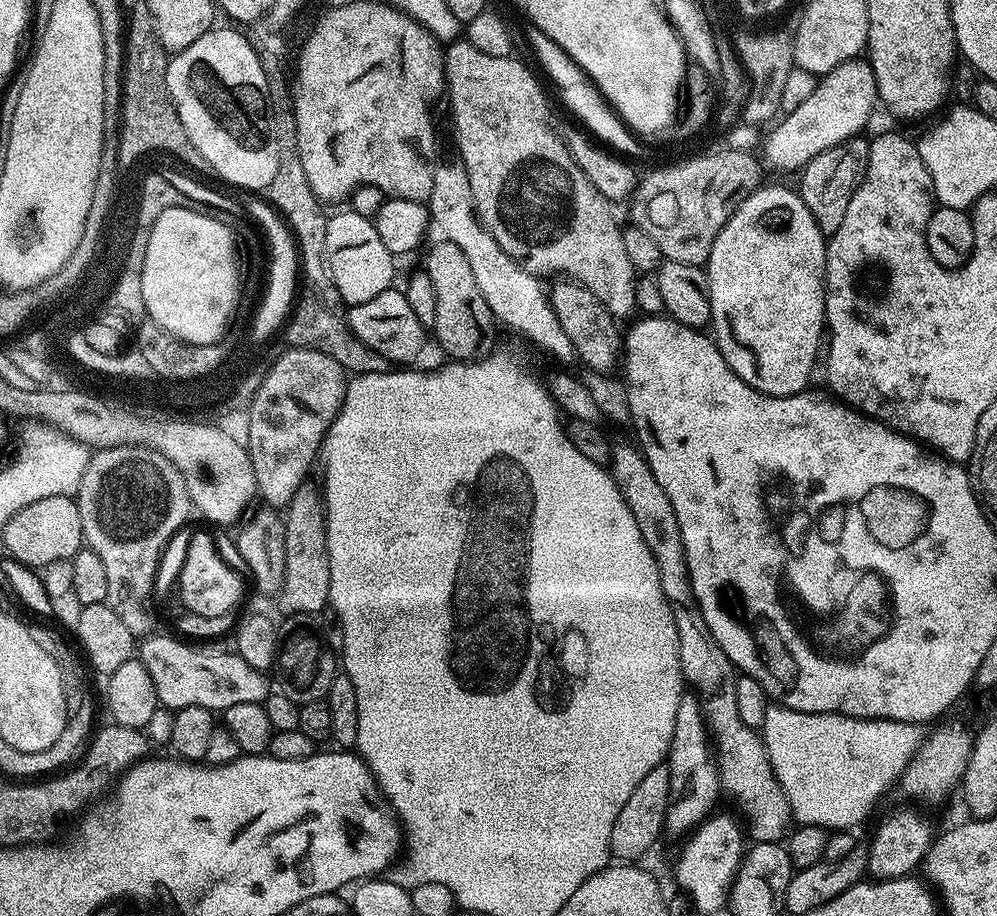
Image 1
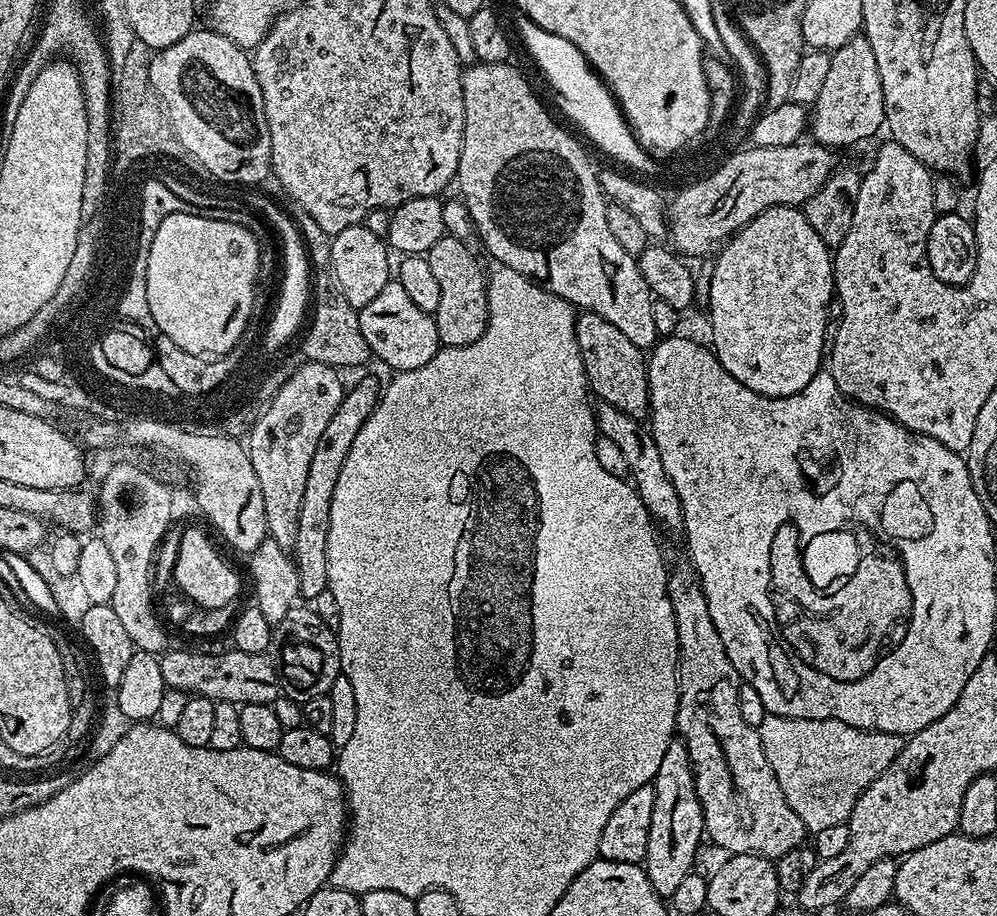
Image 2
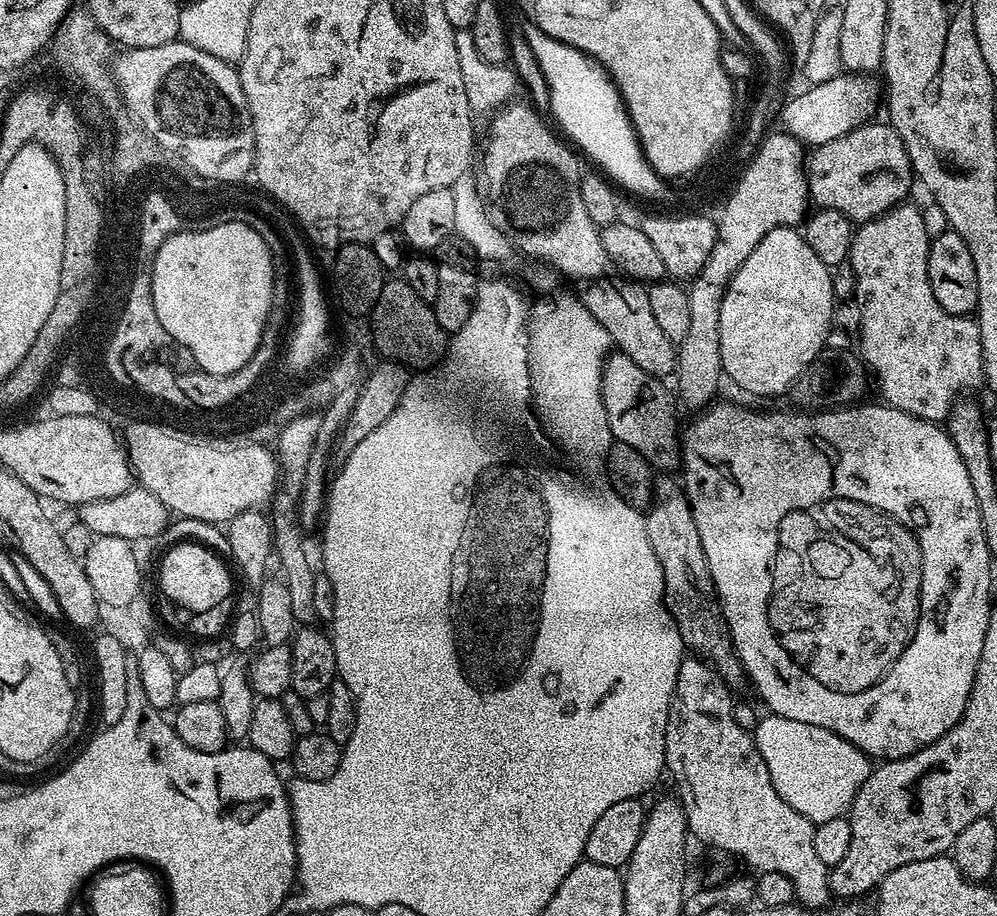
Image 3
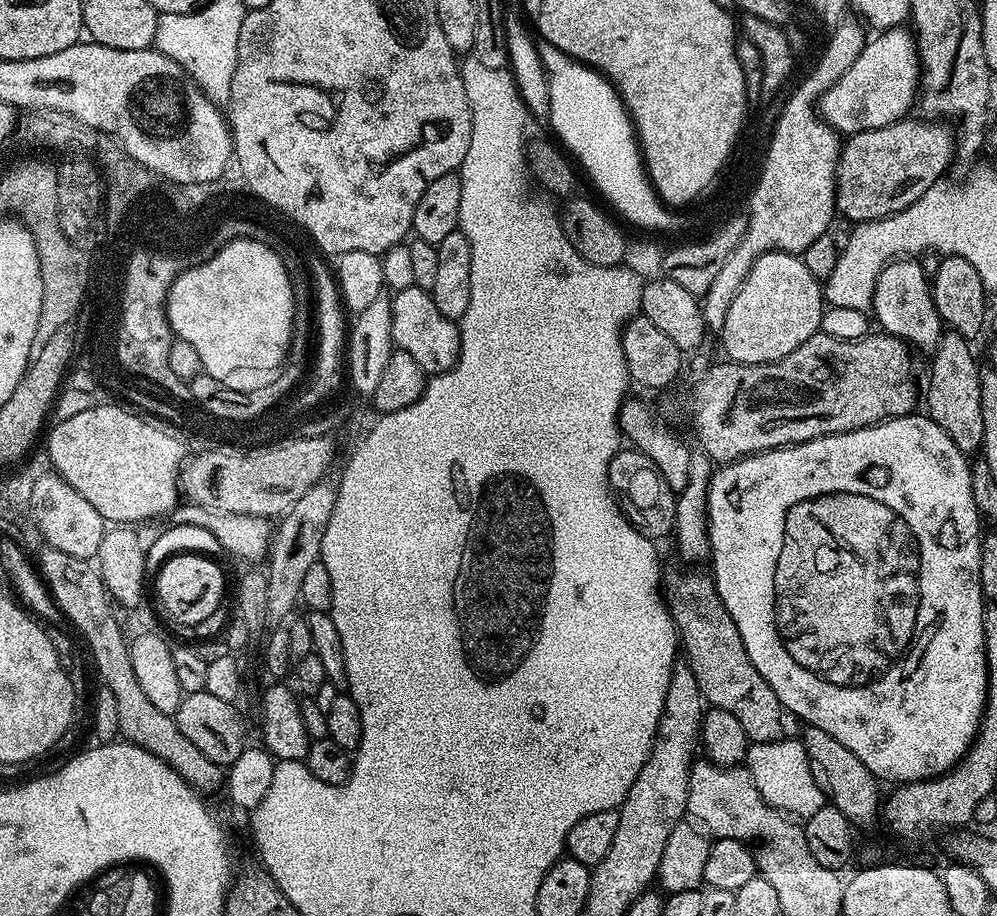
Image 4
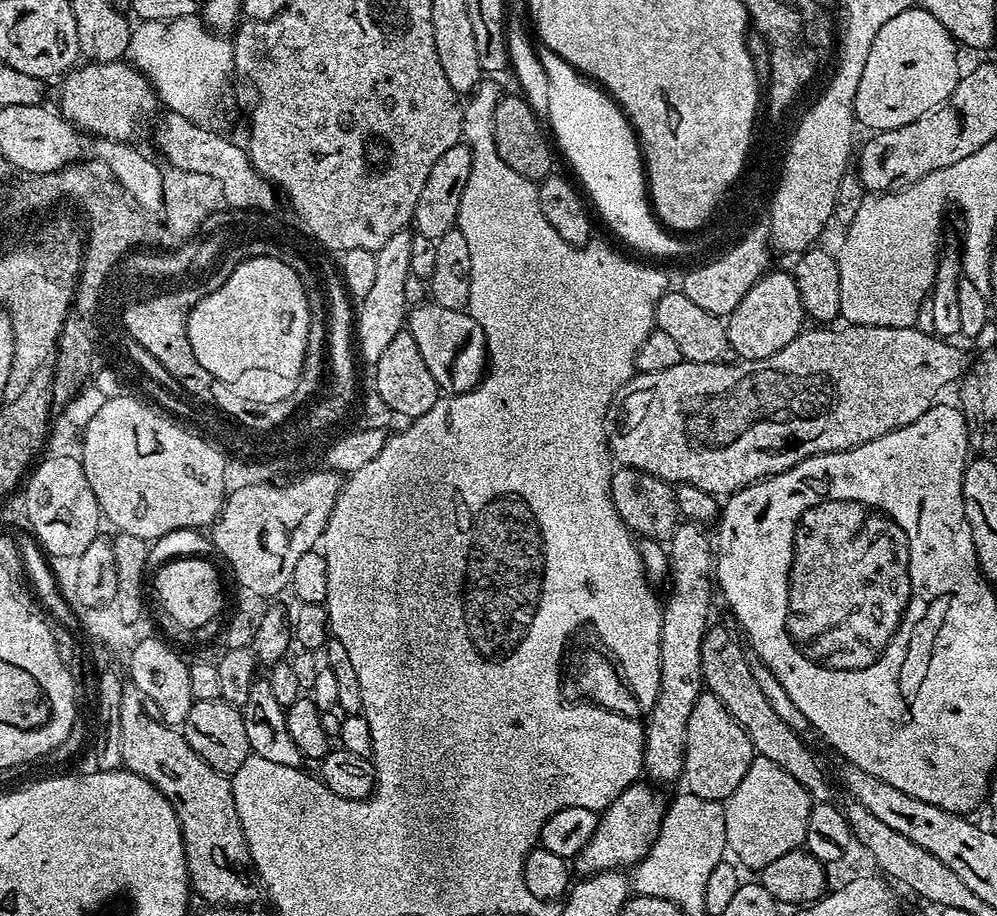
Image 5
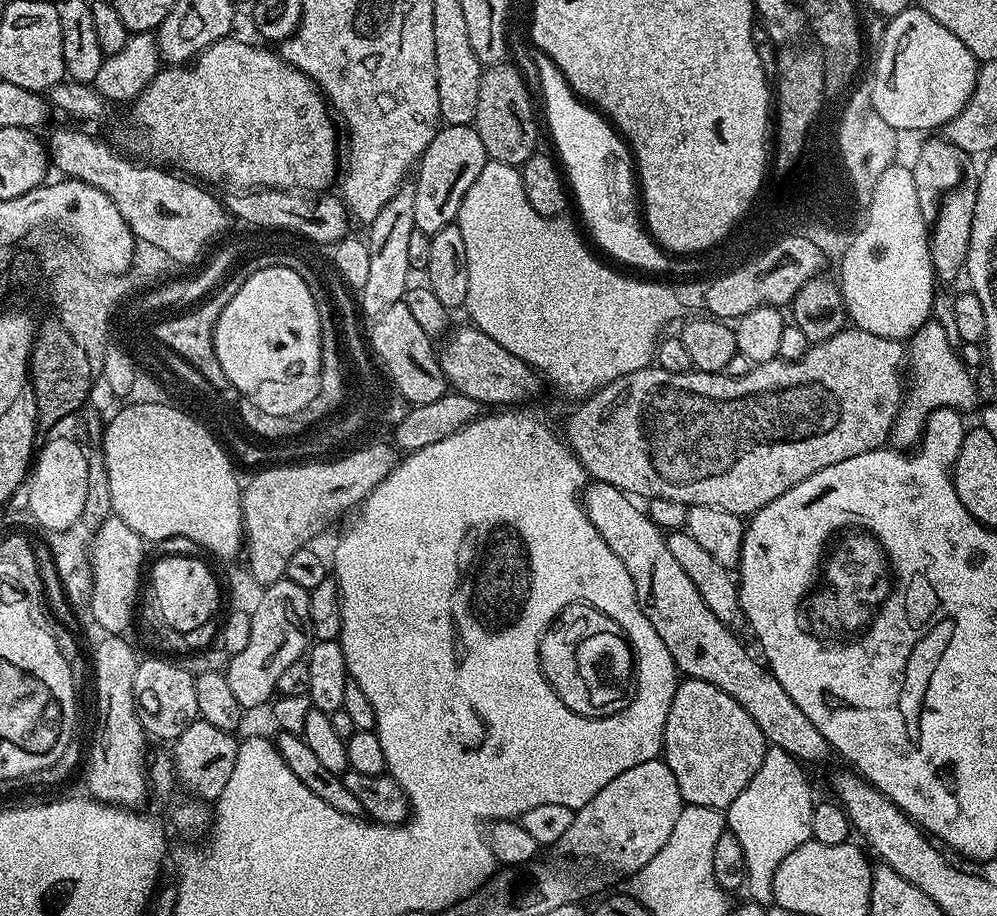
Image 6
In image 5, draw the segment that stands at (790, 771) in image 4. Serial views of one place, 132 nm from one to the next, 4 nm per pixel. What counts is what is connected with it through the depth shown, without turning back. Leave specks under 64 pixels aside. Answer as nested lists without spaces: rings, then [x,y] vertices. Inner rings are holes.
[[[753,755],[750,770],[746,770],[742,782],[738,782],[738,790],[734,790],[734,794],[723,801],[727,851],[745,869],[764,869],[776,858],[803,845],[806,822],[810,818],[813,803],[803,784],[794,782],[794,778],[790,778],[782,766],[774,766],[770,758]]]

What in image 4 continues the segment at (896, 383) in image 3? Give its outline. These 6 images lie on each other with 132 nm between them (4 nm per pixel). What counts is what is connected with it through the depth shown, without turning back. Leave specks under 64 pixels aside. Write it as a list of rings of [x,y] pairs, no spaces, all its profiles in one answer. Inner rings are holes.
[[[897,258],[892,263],[887,264],[876,283],[874,298],[872,299],[871,315],[876,315],[876,320],[881,324],[883,331],[889,336],[897,336],[905,344],[916,348],[935,349],[942,335],[942,321],[936,315],[935,308],[932,307],[932,293],[930,291],[929,273],[924,273],[921,261],[916,258]]]

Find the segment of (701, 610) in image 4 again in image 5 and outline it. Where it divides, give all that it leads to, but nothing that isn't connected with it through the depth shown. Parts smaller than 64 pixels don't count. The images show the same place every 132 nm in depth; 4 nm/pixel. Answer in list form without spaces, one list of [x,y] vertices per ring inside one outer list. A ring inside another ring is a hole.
[[[709,627],[704,633],[702,642],[702,674],[704,675],[704,686],[707,691],[712,692],[730,710],[730,714],[746,730],[746,734],[752,743],[753,753],[762,758],[770,758],[774,766],[782,766],[794,782],[803,784],[808,795],[817,804],[827,804],[833,799],[832,788],[828,785],[828,776],[824,773],[822,765],[816,761],[816,756],[804,745],[805,737],[799,732],[790,730],[782,718],[770,707],[762,690],[758,687],[758,681],[750,671],[750,662],[746,662],[746,648],[740,644],[724,628]]]

